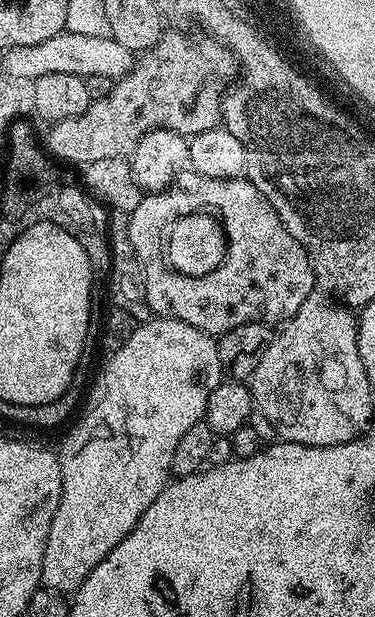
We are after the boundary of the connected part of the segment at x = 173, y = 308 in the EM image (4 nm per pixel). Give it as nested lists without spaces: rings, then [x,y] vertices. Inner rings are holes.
[[[187,171],[180,174],[164,191],[145,194],[140,207],[136,207],[136,211],[129,214],[128,239],[132,239],[132,251],[136,251],[136,259],[140,259],[142,264],[142,274],[146,280],[146,302],[150,305],[151,314],[158,317],[171,317],[173,321],[188,323],[211,335],[221,335],[253,321],[261,321],[274,327],[289,321],[292,315],[296,315],[296,311],[300,311],[300,303],[304,303],[304,299],[308,299],[315,292],[314,272],[308,263],[304,247],[300,247],[300,243],[296,243],[296,239],[292,239],[292,235],[286,232],[284,223],[280,215],[276,215],[270,200],[260,195],[260,191],[256,191],[251,181],[243,180],[242,177],[208,179],[199,173]],[[241,209],[246,214],[238,218],[237,213]],[[205,212],[217,215],[226,233],[228,252],[222,261],[222,268],[203,277],[175,273],[166,264],[164,256],[166,235],[184,215]],[[265,253],[266,261],[258,261]]]

